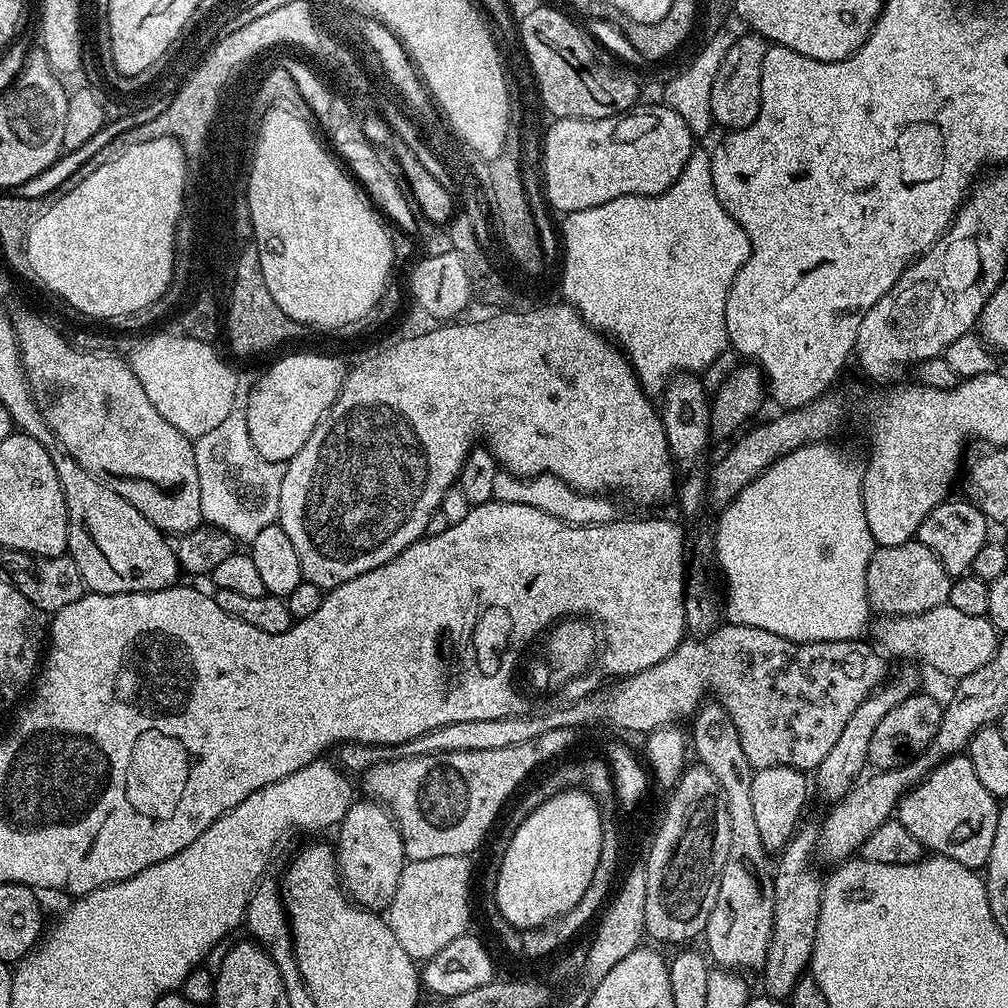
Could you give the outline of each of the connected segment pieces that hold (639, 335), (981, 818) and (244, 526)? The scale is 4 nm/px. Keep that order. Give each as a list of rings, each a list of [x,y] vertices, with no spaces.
[[[693,150],[690,158],[686,162],[686,166],[673,184],[661,196],[623,196],[622,198],[614,198],[614,202],[606,202],[602,206],[594,206],[590,210],[578,210],[577,212],[569,212],[563,217],[564,220],[564,277],[560,280],[560,289],[562,296],[571,296],[572,300],[578,303],[585,318],[585,322],[591,326],[596,332],[607,334],[618,345],[621,352],[628,357],[629,364],[635,370],[637,378],[640,379],[640,386],[643,391],[649,394],[663,393],[667,388],[669,380],[674,376],[681,374],[700,374],[703,373],[703,368],[708,368],[720,355],[723,354],[724,348],[729,347],[728,335],[726,334],[726,298],[730,286],[734,282],[734,278],[738,274],[738,270],[742,270],[742,266],[750,258],[752,247],[750,246],[750,238],[746,234],[746,230],[742,230],[742,226],[738,226],[738,222],[734,222],[734,218],[730,218],[728,211],[722,206],[722,202],[718,202],[718,194],[714,194],[714,178],[712,177],[712,158],[707,151]]]
[[[964,754],[943,760],[921,784],[905,794],[898,805],[898,819],[902,826],[906,826],[906,830],[910,830],[914,838],[918,838],[925,850],[977,870],[983,869],[990,858],[990,846],[994,846],[994,830],[998,830],[999,813],[1000,804],[997,797],[992,796],[986,786],[982,786],[978,774],[974,774],[974,766]]]
[[[234,410],[222,418],[219,426],[214,426],[210,434],[195,437],[196,465],[198,466],[198,490],[200,491],[200,515],[205,525],[224,532],[237,542],[251,542],[266,526],[277,523],[282,498],[282,478],[284,464],[275,464],[254,450],[250,442],[250,426],[246,426],[246,414],[243,410]]]

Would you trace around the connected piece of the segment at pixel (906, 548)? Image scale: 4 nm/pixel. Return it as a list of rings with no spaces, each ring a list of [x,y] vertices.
[[[915,538],[902,546],[877,547],[866,570],[868,606],[880,616],[913,616],[948,603],[953,577],[938,558]]]

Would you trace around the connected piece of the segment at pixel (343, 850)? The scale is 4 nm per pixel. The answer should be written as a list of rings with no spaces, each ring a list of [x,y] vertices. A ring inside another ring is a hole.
[[[371,798],[363,799],[352,803],[350,810],[346,810],[346,818],[342,818],[342,822],[335,829],[336,866],[340,870],[345,892],[361,908],[386,910],[390,902],[394,902],[398,878],[402,878],[406,863],[404,843],[396,821],[392,819],[392,813]]]

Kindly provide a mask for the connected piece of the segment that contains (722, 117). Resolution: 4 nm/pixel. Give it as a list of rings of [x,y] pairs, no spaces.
[[[755,34],[737,35],[733,39],[726,58],[718,66],[718,74],[712,83],[708,110],[713,121],[716,120],[724,130],[735,130],[750,126],[758,118],[760,95],[762,94],[762,58],[766,58],[769,45],[764,37]]]

